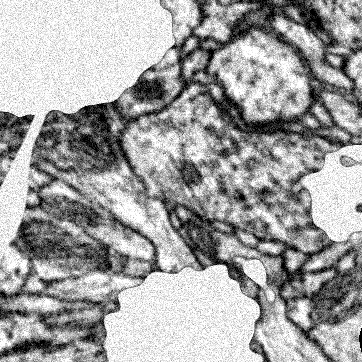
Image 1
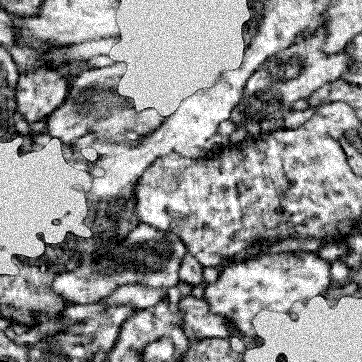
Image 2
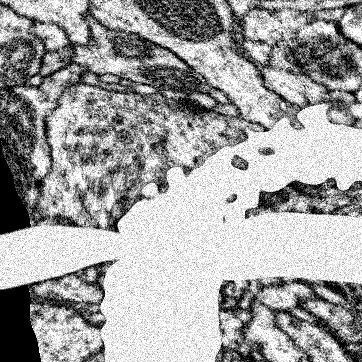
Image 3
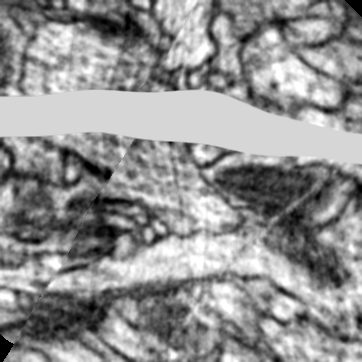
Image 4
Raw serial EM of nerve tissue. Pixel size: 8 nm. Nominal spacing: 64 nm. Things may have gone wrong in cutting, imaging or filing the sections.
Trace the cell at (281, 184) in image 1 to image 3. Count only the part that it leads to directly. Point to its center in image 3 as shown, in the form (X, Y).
(107, 144)

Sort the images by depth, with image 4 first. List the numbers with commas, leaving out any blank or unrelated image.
4, 2, 3, 1

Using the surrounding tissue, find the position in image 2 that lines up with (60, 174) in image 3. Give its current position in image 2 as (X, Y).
(348, 180)

